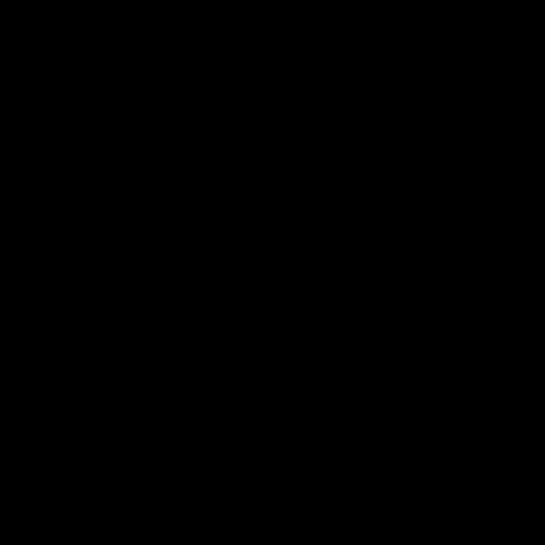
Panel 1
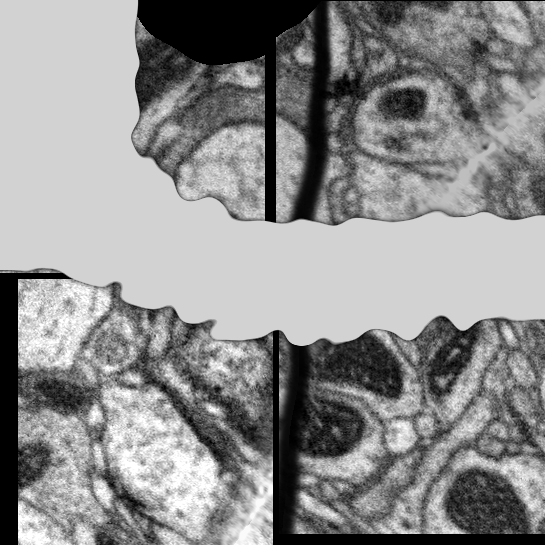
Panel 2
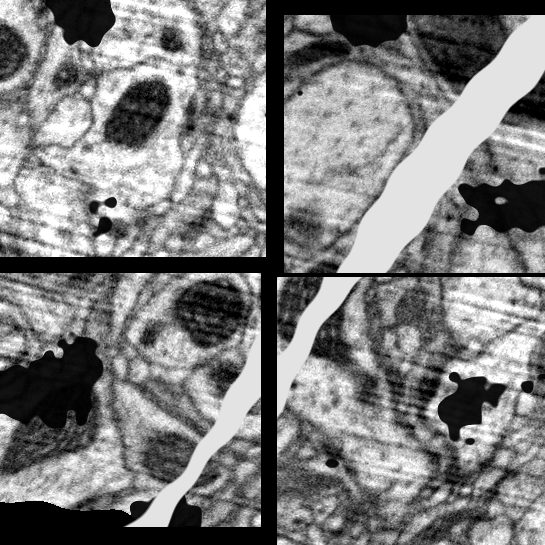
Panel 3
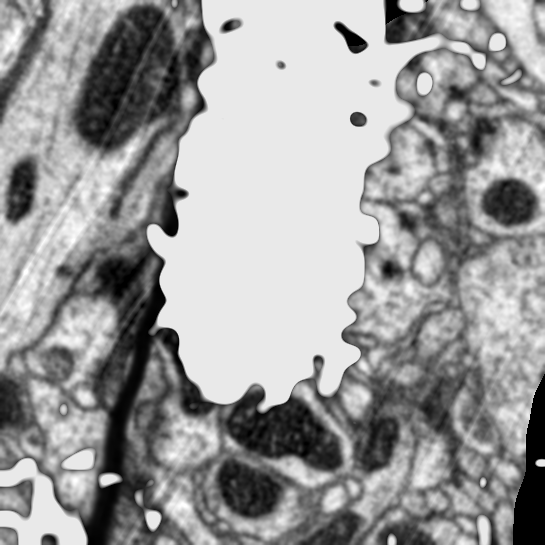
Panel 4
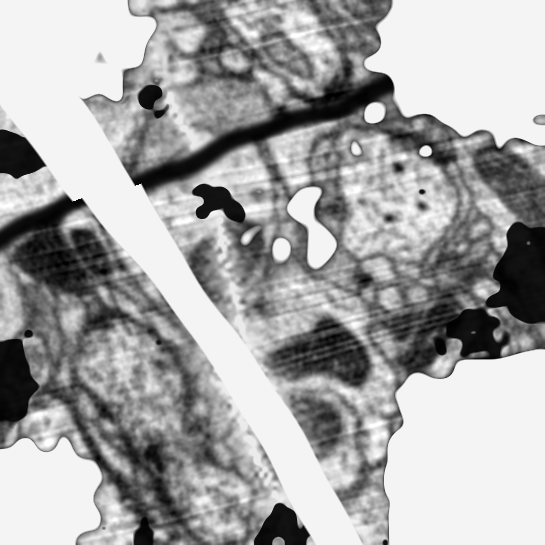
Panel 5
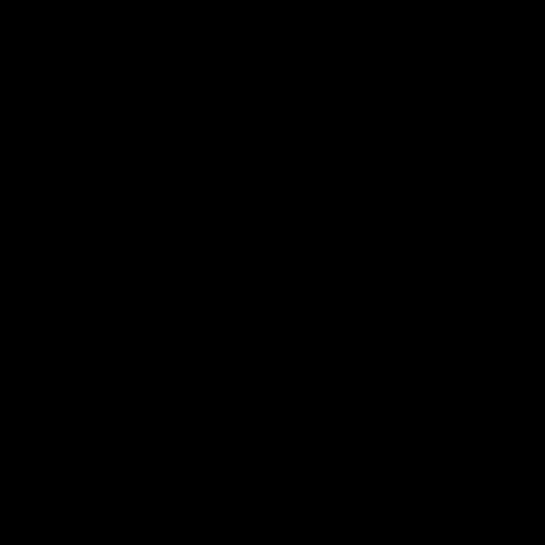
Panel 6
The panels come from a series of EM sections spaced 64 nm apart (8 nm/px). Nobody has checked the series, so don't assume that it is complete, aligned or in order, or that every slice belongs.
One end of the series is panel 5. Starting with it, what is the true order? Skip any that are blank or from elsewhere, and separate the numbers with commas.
5, 2, 4, 3

